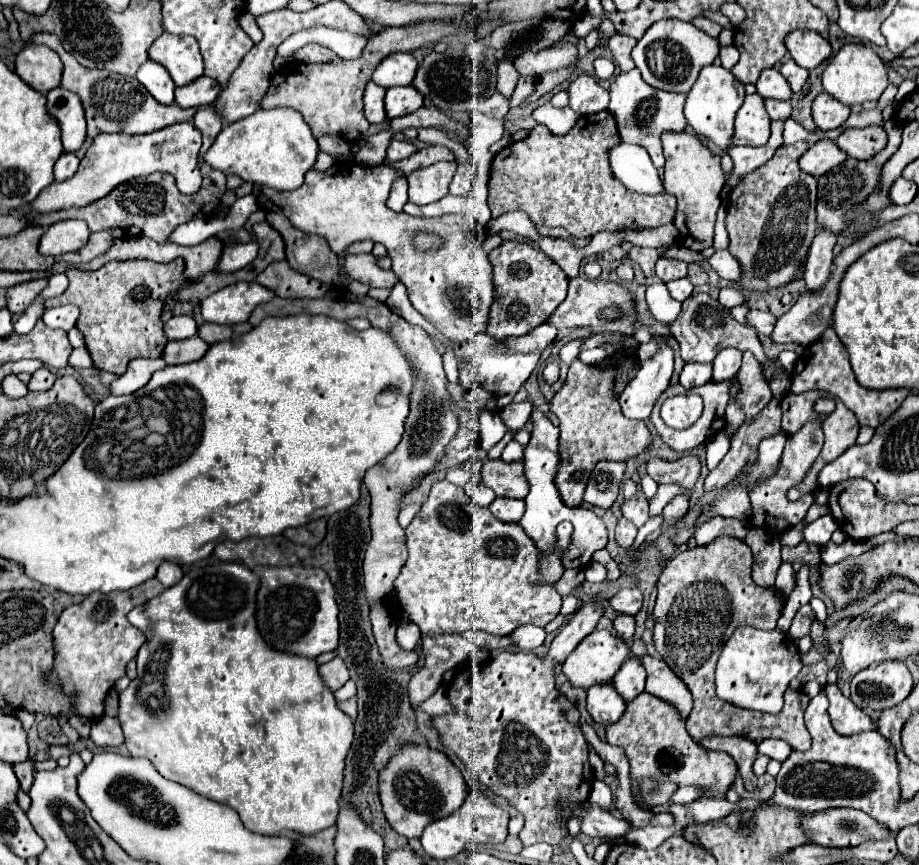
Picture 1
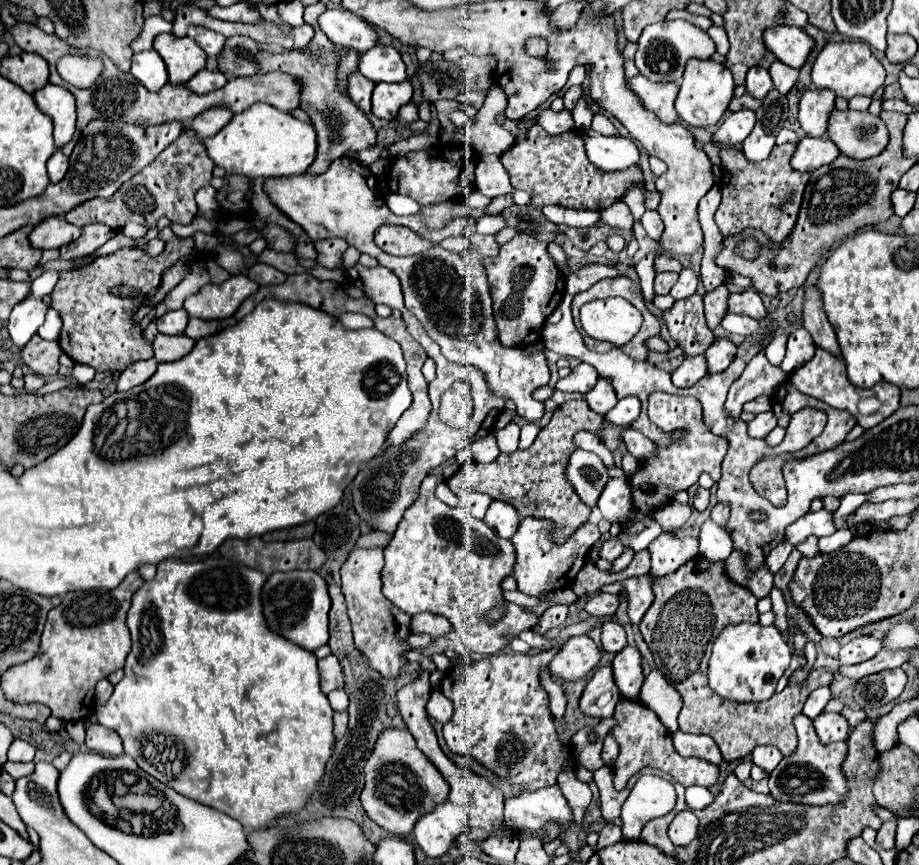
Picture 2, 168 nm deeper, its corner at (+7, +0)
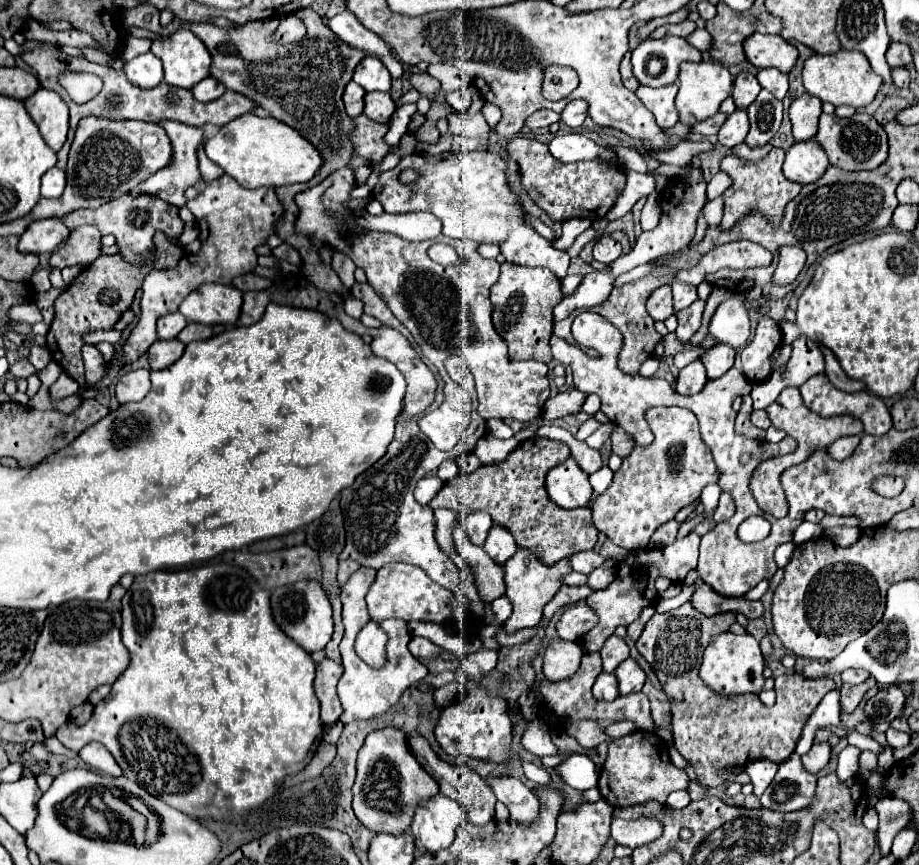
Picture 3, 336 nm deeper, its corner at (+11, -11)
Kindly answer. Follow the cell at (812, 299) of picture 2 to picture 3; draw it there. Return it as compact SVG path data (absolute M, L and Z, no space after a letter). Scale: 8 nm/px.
M820 343L820 351L824 351L824 361L826 361L826 377L830 379L830 383L840 389L840 391L848 391L848 393L854 393L854 391L862 391L864 389L864 383L862 381L854 381L850 377L846 377L846 373L842 371L836 355L832 355L832 351L828 351L828 347L824 347Z

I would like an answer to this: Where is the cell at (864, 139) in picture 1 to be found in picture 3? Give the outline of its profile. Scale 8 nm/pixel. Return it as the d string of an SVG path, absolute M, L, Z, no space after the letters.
M820 115L820 127L816 133L816 141L826 151L832 165L844 171L864 171L878 169L888 157L888 141L882 125L872 115L852 115L850 119L842 119L838 115Z

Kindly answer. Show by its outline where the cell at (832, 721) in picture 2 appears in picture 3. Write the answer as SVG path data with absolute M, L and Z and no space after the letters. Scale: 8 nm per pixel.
M824 741L824 743L814 743L812 749L810 749L806 755L802 755L804 769L808 769L808 771L812 771L812 773L818 773L818 771L830 761L830 751L832 751L832 747L830 747L828 741Z

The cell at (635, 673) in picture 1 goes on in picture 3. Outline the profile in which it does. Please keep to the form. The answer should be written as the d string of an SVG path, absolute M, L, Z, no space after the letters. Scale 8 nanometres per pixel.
M628 657L626 661L622 661L618 667L616 667L616 677L618 677L618 689L620 689L620 695L630 695L630 693L638 693L644 685L644 671L640 669L640 665Z

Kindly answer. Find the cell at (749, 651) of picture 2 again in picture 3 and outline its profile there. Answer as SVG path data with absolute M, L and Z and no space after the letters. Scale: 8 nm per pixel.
M730 631L716 635L704 651L700 677L702 681L722 697L734 697L744 693L760 693L764 687L764 655L760 643L752 635L734 635Z

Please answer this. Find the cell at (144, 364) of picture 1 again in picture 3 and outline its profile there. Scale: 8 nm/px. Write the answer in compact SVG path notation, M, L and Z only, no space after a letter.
M136 369L126 375L116 385L116 399L120 403L142 401L150 391L150 369Z

